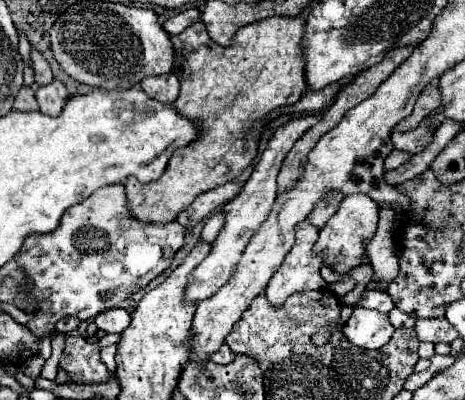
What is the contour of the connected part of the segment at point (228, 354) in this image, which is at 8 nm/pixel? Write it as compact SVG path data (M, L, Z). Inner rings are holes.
M223 344L223 346L219 348L219 352L215 352L215 354L211 356L211 360L217 362L217 364L229 364L231 360L235 360L235 354L231 352L231 348L229 348L227 344Z

